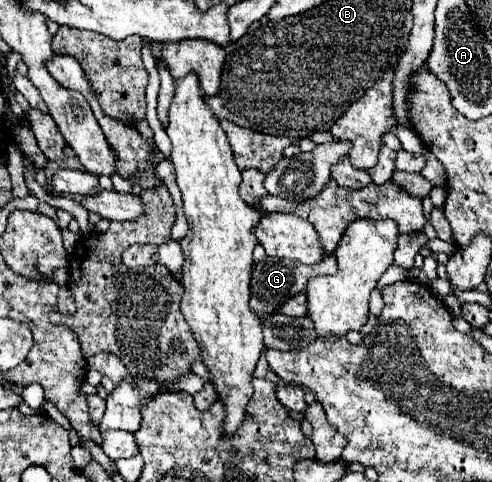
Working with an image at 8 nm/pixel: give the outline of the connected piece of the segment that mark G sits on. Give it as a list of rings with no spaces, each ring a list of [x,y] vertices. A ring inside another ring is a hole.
[[[325,255],[319,263],[315,265],[303,265],[297,261],[289,261],[289,259],[273,259],[267,257],[263,263],[255,263],[253,267],[253,279],[251,279],[251,309],[259,315],[265,317],[269,313],[275,313],[275,309],[279,305],[283,305],[287,299],[291,299],[293,295],[301,293],[307,285],[307,281],[315,275],[333,275],[337,273],[337,259],[335,255]]]

